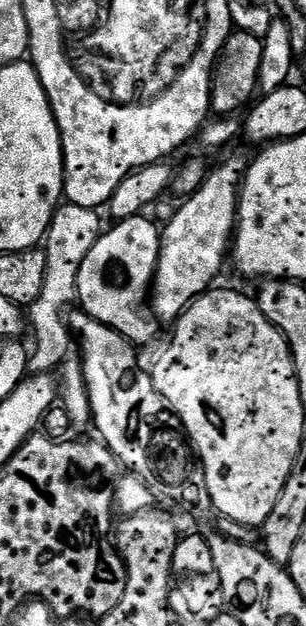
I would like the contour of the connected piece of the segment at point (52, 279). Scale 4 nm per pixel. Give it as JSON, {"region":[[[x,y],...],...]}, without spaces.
{"region":[[[66,202],[60,203],[55,209],[42,245],[45,254],[45,286],[41,286],[37,302],[29,305],[29,328],[35,331],[35,348],[33,344],[27,357],[28,373],[54,373],[72,355],[73,337],[67,315],[77,300],[77,274],[81,274],[81,262],[85,262],[85,254],[97,246],[105,228],[99,215],[94,208]]]}

